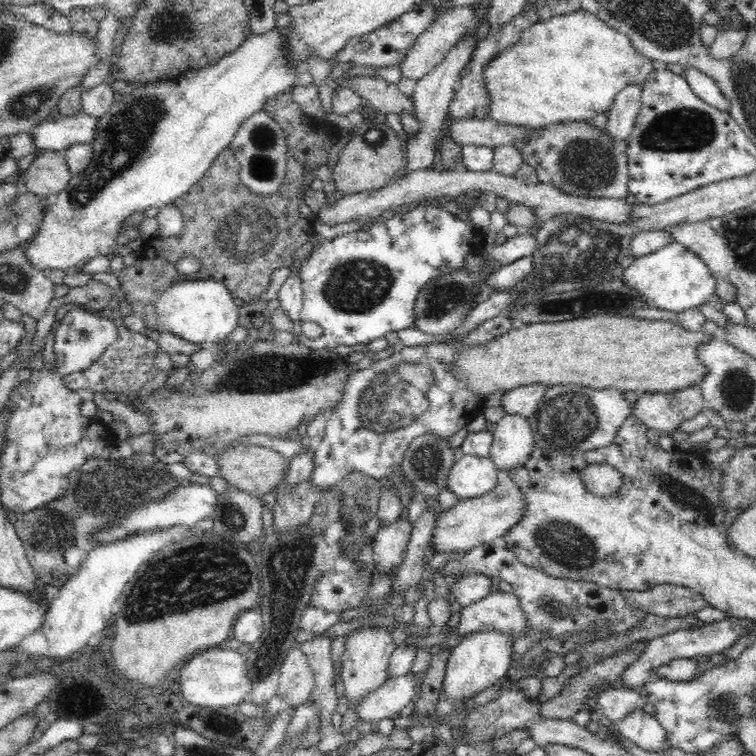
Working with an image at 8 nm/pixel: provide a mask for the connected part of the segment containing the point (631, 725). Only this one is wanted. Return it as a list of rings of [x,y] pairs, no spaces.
[[[642,707],[632,710],[624,720],[611,727],[648,752],[663,752],[666,748],[666,730],[655,716],[643,711]]]

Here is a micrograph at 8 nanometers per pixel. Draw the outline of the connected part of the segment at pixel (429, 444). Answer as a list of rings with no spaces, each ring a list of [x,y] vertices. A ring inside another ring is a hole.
[[[423,434],[415,438],[403,455],[402,470],[405,476],[413,483],[415,489],[424,495],[425,500],[436,500],[440,492],[448,487],[448,476],[454,467],[457,450],[450,447],[448,440],[435,434]]]

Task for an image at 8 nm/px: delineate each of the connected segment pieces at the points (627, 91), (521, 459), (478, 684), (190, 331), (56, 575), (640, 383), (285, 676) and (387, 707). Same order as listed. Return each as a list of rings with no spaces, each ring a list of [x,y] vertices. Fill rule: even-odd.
[[[628,84],[618,93],[614,105],[608,112],[608,124],[604,130],[610,138],[628,140],[641,112],[641,94],[642,86],[639,84]]]
[[[505,414],[493,431],[490,458],[497,469],[510,473],[523,466],[535,450],[528,417]]]
[[[488,630],[464,636],[450,653],[446,663],[445,675],[442,681],[441,693],[450,702],[460,702],[464,698],[473,698],[476,693],[486,690],[496,684],[500,678],[506,677],[506,672],[512,662],[512,644],[515,638],[507,632]]]
[[[183,281],[167,287],[157,300],[157,315],[161,330],[170,332],[184,340],[209,345],[226,338],[238,326],[238,308],[228,287],[218,281]]]
[[[135,453],[129,460],[94,458],[88,460],[80,470],[70,472],[70,490],[66,492],[66,496],[56,498],[56,500],[48,502],[46,506],[40,506],[25,513],[18,513],[16,523],[13,526],[24,545],[26,556],[36,576],[41,582],[54,585],[60,589],[86,560],[90,550],[95,547],[94,541],[92,541],[95,538],[93,535],[111,525],[119,524],[123,519],[131,516],[136,508],[158,501],[178,488],[179,484],[168,471],[168,466],[161,462],[154,453]]]
[[[606,314],[582,316],[560,322],[524,323],[521,328],[495,336],[491,341],[468,345],[455,360],[456,378],[467,380],[467,387],[475,396],[486,399],[494,392],[506,392],[528,384],[567,385],[577,384],[600,390],[614,387],[623,393],[630,390],[639,393],[682,390],[687,386],[700,385],[707,368],[698,360],[697,348],[712,335],[704,330],[690,332],[671,320],[641,319],[634,316]]]
[[[296,645],[290,649],[282,663],[277,695],[284,705],[297,707],[310,701],[314,686],[316,679],[306,653]]]
[[[409,673],[389,678],[378,690],[370,692],[356,704],[358,720],[364,722],[394,718],[404,710],[416,692],[416,675]]]

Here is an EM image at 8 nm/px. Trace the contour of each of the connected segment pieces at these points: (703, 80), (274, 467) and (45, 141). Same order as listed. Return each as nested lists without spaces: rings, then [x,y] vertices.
[[[688,67],[683,75],[691,89],[706,104],[722,112],[729,111],[728,97],[720,91],[720,87],[718,87],[718,83],[714,81],[714,78],[710,78],[702,70],[694,67]]]
[[[236,444],[224,453],[216,456],[219,460],[220,477],[227,481],[230,488],[239,489],[254,497],[262,497],[271,492],[283,479],[289,460],[276,449],[251,444]]]
[[[81,113],[72,117],[62,117],[42,122],[34,127],[34,143],[39,152],[65,152],[75,144],[90,144],[96,136],[99,120],[88,114]]]

